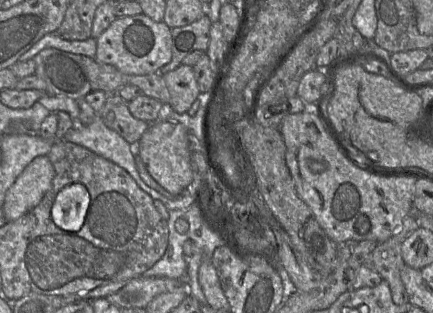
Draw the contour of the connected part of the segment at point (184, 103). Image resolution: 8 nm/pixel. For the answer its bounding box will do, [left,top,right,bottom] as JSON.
[163,64,200,113]

